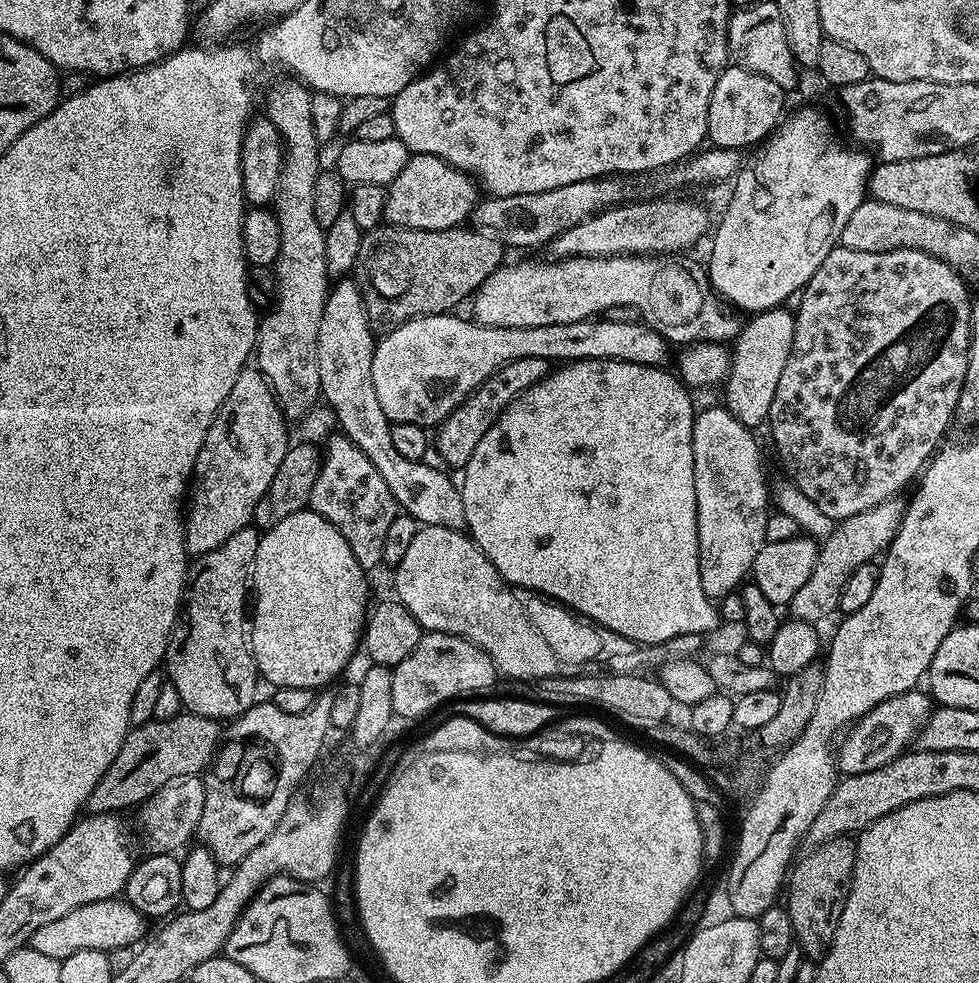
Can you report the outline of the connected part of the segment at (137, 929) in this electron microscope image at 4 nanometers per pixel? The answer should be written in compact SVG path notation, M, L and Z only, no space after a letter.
M123 898L95 900L86 906L78 906L78 910L70 910L70 914L62 914L62 918L49 922L32 935L30 946L49 958L65 960L70 954L78 954L78 950L98 950L113 952L116 948L132 948L135 940L144 932L145 917L133 904Z

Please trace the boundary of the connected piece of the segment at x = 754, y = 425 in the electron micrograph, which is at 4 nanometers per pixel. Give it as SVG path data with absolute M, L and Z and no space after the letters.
M777 306L768 308L764 312L755 313L749 319L752 321L741 327L739 336L736 337L730 348L728 374L722 384L722 389L724 388L722 404L738 422L753 430L759 429L759 424L761 427L767 421L770 402L774 402L774 390L778 390L778 378L782 378L782 370L786 370L786 362L792 349L796 317L791 311L787 312L786 309L787 307Z

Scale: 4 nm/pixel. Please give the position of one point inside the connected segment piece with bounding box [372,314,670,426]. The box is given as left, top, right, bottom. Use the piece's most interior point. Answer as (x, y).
(426, 367)

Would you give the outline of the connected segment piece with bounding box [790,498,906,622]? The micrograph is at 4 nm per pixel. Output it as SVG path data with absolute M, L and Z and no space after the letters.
M893 498L839 521L832 533L823 537L816 553L814 570L810 578L806 578L806 586L802 586L798 594L794 594L790 605L791 615L797 620L821 622L832 611L835 613L840 606L840 595L842 586L846 586L846 578L850 578L850 574L858 570L858 566L873 563L887 549L902 526L905 511L905 501Z

